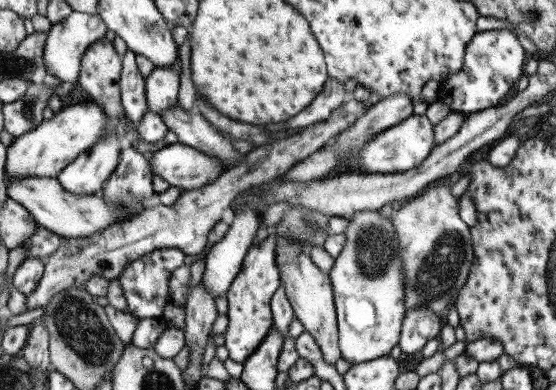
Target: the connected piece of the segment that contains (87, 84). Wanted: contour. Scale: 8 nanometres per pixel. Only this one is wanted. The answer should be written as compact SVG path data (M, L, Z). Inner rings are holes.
M102 37L83 52L75 81L113 123L125 116L120 104L120 69L119 55L113 50L112 43Z

